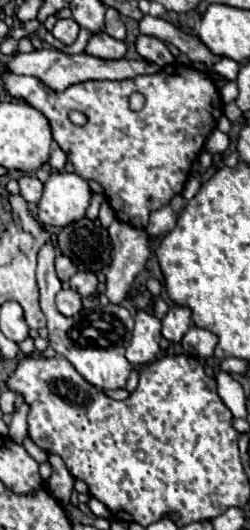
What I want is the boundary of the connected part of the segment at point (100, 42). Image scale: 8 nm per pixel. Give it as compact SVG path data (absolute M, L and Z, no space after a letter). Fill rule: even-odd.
M104 31L94 33L86 45L86 53L100 57L100 59L124 59L126 55L126 43L116 41L114 37L106 35Z

